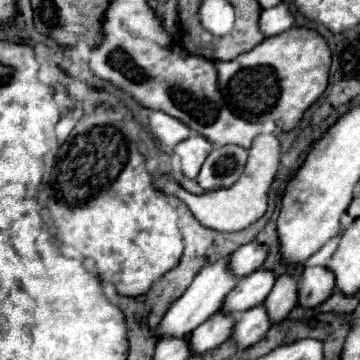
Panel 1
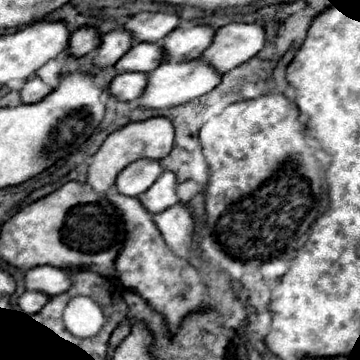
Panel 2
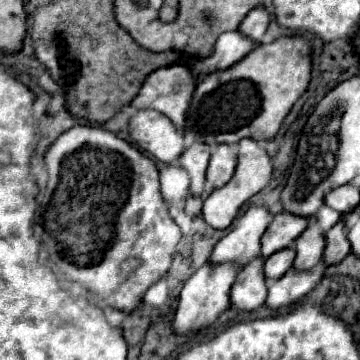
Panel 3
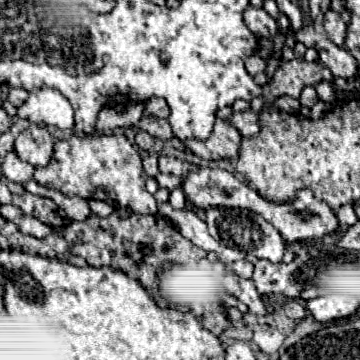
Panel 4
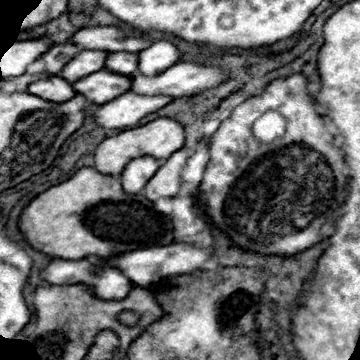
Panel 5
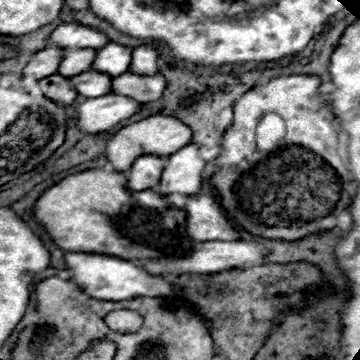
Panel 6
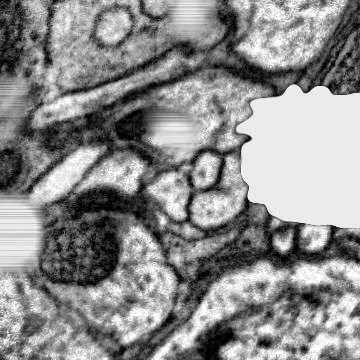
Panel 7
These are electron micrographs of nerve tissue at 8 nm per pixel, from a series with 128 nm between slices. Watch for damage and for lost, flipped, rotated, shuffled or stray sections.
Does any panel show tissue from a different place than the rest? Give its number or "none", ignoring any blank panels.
4

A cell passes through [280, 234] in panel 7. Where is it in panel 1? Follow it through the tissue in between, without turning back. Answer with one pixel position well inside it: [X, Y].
[209, 336]

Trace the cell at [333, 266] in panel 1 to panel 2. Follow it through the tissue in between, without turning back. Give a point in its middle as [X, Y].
[16, 55]

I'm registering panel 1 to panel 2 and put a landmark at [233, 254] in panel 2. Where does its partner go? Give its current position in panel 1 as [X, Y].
[101, 135]

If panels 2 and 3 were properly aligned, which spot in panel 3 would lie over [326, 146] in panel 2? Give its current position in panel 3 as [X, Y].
[62, 272]

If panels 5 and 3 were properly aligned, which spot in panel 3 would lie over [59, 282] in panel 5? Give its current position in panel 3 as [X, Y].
[232, 30]

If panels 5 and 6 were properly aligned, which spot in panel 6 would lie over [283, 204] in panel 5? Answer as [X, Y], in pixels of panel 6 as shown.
[282, 210]

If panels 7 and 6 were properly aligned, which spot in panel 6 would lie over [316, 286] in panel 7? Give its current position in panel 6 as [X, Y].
[126, 16]

